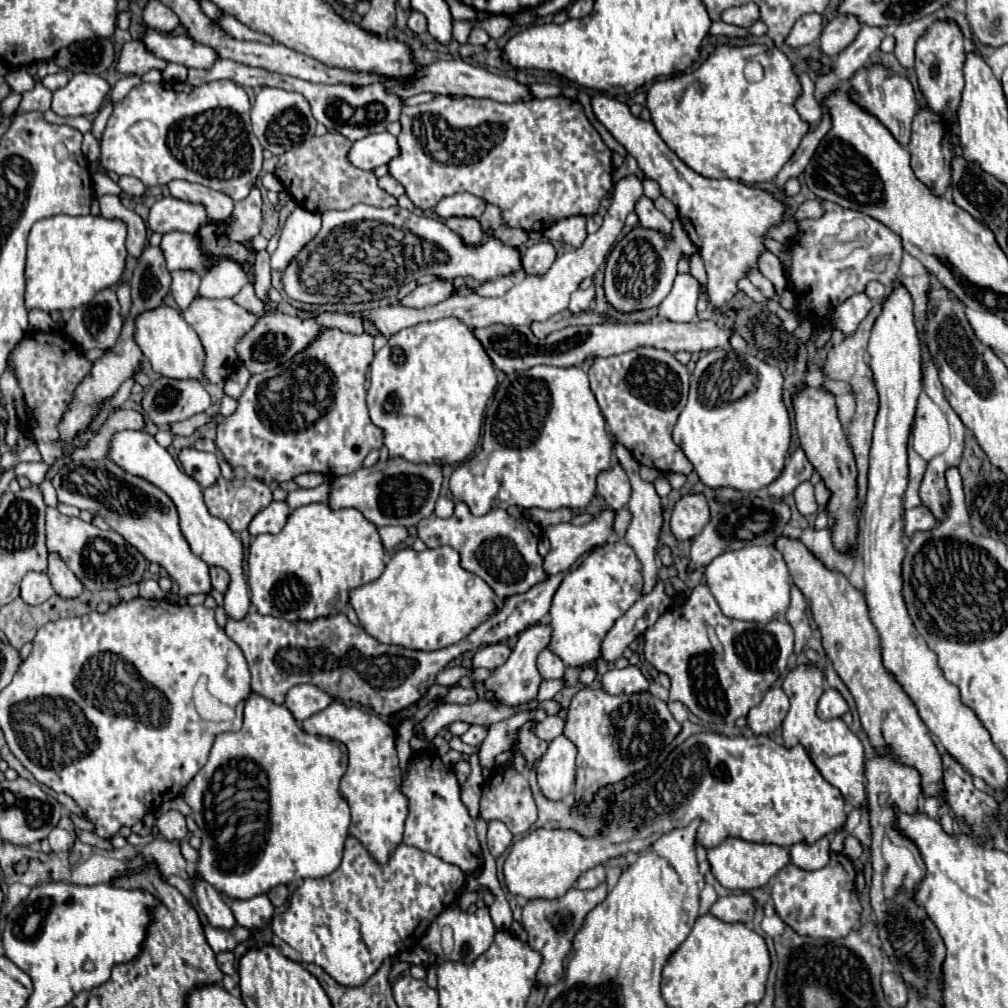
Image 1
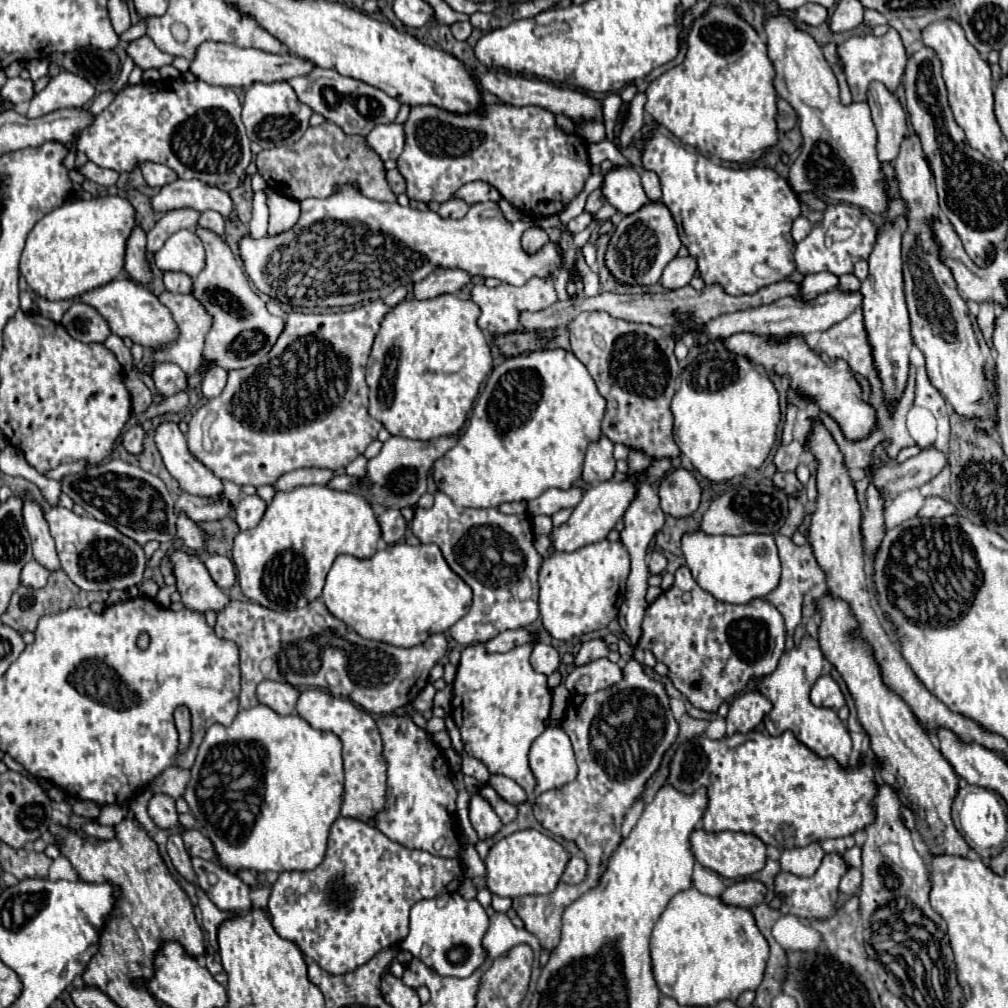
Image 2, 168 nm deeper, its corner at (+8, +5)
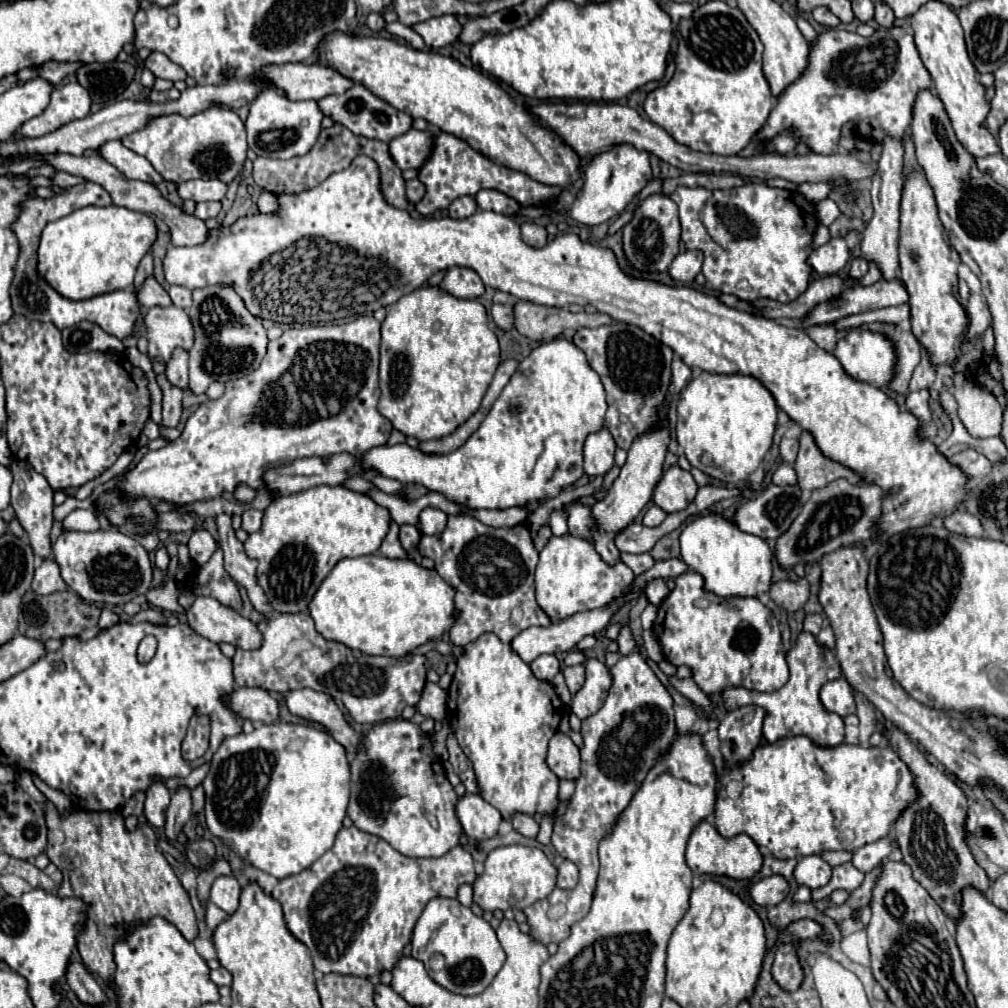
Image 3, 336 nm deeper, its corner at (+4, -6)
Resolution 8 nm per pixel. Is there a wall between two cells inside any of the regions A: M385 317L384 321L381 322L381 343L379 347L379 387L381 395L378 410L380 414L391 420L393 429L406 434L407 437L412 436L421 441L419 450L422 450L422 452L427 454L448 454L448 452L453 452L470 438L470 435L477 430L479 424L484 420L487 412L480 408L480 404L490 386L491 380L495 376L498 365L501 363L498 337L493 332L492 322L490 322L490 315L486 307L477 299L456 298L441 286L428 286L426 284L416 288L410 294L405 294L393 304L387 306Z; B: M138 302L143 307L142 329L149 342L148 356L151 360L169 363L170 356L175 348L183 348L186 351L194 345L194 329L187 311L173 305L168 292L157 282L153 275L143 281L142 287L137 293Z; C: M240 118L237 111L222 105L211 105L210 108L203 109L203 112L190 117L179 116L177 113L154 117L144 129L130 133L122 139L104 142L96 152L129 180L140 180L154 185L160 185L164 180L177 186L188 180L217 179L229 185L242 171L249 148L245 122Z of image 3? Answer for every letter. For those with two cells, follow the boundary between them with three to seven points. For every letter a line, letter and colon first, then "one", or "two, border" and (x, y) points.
A: two, border (479, 408), (447, 435), (421, 441)
B: two, border (172, 305), (165, 307), (149, 306), (144, 310)
C: two, border (121, 139), (127, 147), (141, 155), (163, 179)

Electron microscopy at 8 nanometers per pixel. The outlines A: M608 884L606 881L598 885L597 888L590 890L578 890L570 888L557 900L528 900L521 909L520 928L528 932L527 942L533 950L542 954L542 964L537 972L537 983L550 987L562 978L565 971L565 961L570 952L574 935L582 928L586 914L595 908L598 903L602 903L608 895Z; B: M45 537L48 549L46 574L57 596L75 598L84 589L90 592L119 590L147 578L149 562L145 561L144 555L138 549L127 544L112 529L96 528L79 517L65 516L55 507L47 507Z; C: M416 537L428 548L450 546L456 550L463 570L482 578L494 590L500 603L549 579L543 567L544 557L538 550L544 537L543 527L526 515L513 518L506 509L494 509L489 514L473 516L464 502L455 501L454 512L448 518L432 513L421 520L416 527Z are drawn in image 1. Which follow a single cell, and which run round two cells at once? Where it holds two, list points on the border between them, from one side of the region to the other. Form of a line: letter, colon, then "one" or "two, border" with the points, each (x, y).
A: one
B: two, border (48, 551), (53, 550), (61, 557), (84, 588)
C: one

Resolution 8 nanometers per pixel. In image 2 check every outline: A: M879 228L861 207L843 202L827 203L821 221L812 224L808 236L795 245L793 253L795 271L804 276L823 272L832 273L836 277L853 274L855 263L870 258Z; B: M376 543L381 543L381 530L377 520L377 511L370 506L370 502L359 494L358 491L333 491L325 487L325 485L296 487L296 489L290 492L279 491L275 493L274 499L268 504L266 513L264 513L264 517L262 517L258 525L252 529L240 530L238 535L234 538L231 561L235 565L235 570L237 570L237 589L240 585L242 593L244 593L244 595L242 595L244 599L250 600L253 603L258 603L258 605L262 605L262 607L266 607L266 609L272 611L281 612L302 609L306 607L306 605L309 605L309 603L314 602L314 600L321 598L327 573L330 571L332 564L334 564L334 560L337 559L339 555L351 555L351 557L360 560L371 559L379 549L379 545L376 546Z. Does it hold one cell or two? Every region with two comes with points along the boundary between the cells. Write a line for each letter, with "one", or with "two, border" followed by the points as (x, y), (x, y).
A: one
B: one

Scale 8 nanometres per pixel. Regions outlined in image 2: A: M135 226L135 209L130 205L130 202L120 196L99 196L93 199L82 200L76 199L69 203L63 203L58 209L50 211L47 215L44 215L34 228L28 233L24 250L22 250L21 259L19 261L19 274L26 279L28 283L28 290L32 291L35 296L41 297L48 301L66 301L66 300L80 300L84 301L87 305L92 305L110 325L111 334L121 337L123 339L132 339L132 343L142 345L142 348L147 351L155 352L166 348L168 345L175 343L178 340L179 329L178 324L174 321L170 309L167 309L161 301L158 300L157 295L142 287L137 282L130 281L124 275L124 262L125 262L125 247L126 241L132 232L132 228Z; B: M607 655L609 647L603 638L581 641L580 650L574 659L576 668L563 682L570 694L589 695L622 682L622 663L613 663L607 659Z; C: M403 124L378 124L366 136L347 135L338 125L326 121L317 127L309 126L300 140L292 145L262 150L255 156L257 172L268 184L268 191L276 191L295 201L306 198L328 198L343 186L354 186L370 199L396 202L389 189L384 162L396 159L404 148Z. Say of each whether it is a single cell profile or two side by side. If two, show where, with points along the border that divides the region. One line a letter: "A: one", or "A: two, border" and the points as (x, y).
A: two, border (122, 276), (84, 292), (77, 299)
B: two, border (606, 658), (596, 658), (576, 666)
C: two, border (365, 136), (365, 142), (383, 162)

